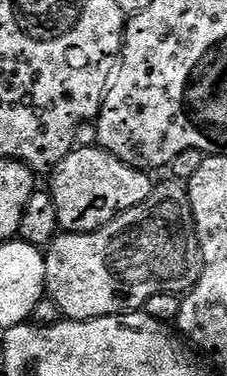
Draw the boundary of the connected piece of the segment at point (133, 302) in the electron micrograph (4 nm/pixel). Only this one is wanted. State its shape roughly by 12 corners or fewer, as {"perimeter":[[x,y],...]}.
{"perimeter":[[167,178],[96,232],[45,249],[69,320],[124,316],[203,269],[187,189]]}

